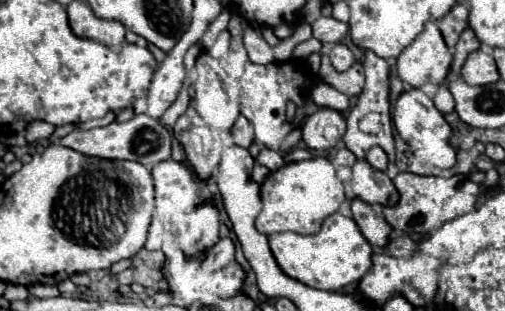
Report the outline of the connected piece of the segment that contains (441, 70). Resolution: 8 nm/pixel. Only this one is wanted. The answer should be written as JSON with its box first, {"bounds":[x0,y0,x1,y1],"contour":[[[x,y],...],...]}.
{"bounds":[397,23,451,87],"contour":[[[427,23],[421,35],[397,57],[397,75],[411,87],[445,83],[451,69],[451,53],[435,23]]]}

